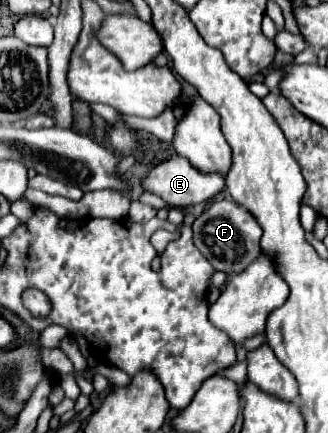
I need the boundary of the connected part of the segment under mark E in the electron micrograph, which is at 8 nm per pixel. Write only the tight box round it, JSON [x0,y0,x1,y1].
[141,156,225,208]

